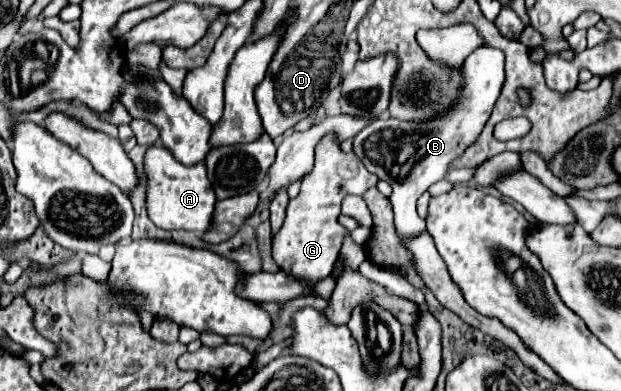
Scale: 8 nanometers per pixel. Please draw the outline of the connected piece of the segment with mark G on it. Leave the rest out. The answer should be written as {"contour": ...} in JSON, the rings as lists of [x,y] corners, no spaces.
{"contour":[[[325,136],[315,150],[315,166],[311,174],[301,180],[301,192],[289,201],[283,226],[273,238],[272,257],[279,270],[289,278],[303,280],[311,288],[315,288],[319,280],[331,276],[343,238],[351,234],[337,222],[341,202],[349,194],[361,196],[367,188],[375,186],[377,180],[379,178],[371,174],[353,152],[341,152],[335,138]]]}

